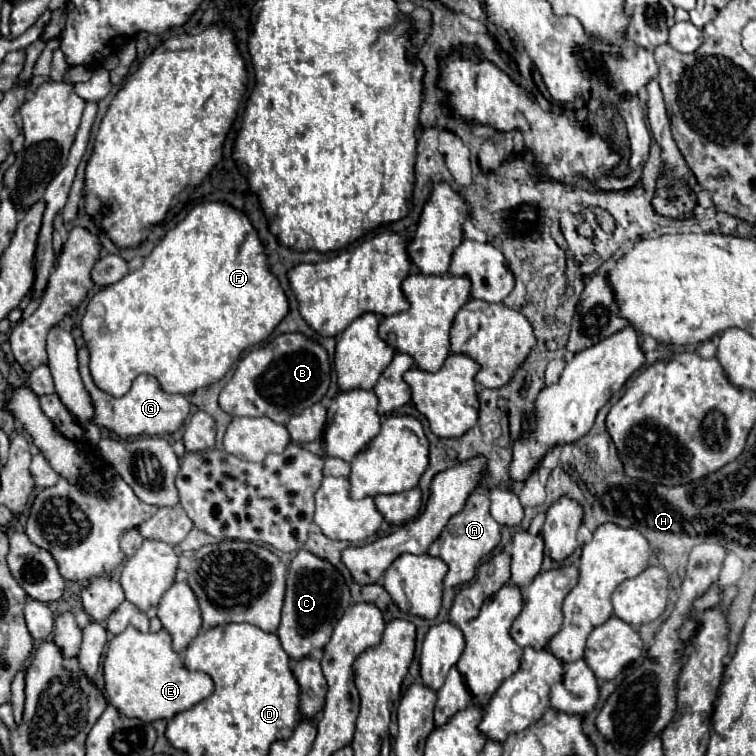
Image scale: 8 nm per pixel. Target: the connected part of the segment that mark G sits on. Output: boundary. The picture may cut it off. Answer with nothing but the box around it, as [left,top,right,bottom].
[79,347,191,439]

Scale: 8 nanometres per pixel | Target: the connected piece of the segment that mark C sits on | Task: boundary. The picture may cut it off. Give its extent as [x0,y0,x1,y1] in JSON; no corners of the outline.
[277,549,349,661]

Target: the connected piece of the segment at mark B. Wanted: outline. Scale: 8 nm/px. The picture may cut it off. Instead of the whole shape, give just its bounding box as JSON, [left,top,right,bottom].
[219,333,331,425]

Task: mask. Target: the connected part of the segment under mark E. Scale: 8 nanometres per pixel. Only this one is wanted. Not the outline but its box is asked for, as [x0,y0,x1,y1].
[103,627,213,723]

